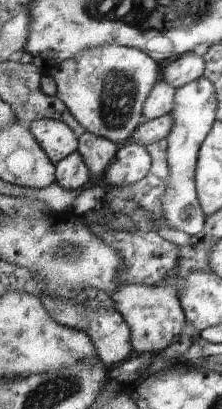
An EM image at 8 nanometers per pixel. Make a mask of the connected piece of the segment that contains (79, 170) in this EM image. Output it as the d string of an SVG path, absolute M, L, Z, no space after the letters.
M79 151L56 164L57 182L65 189L78 191L91 184L92 172Z

